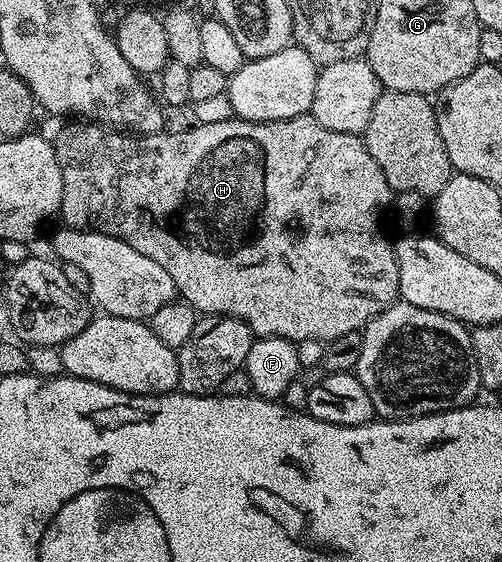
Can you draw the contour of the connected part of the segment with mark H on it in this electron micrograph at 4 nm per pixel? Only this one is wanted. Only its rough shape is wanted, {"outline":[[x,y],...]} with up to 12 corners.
{"outline":[[309,115],[66,123],[60,217],[202,315],[325,343],[399,300],[392,190]]}

